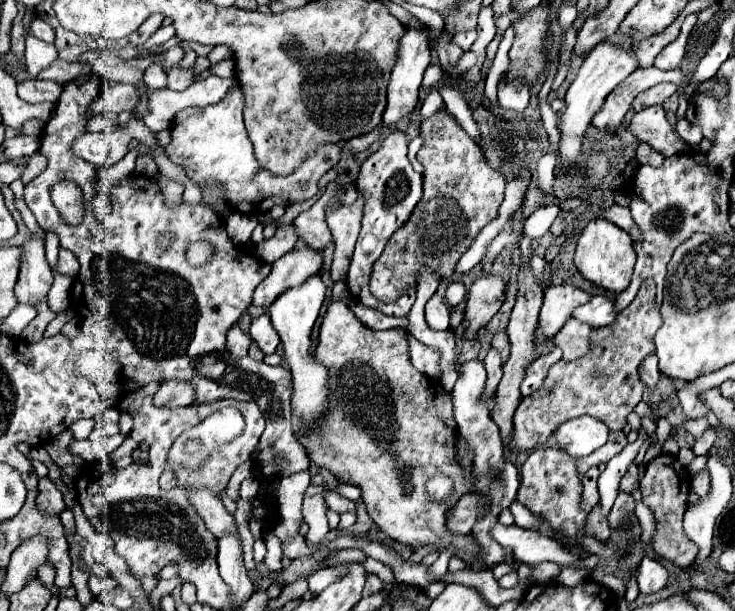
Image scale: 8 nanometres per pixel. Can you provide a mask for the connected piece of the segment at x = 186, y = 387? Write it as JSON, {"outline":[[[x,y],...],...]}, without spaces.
{"outline":[[[165,381],[161,383],[153,403],[157,407],[187,407],[195,403],[195,387],[189,381]]]}

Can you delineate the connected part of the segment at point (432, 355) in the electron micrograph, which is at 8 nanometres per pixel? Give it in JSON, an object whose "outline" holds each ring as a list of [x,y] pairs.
{"outline":[[[409,335],[409,351],[411,351],[411,361],[413,361],[413,365],[415,365],[421,373],[425,373],[425,375],[429,375],[429,377],[441,377],[441,371],[439,371],[439,365],[437,365],[439,353],[437,353],[435,349],[421,345],[417,339],[413,339],[413,337]]]}

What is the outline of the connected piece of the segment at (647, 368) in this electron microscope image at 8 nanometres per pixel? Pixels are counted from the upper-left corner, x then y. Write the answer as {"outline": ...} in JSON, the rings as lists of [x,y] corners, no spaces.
{"outline":[[[649,355],[647,359],[643,359],[641,367],[639,367],[639,375],[641,375],[641,381],[649,387],[649,389],[655,389],[657,383],[659,383],[659,369],[657,369],[657,355]]]}

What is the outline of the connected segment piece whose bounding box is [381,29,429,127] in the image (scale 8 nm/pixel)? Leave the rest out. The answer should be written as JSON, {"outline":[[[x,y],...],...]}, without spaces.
{"outline":[[[407,29],[407,33],[403,35],[401,43],[399,43],[399,51],[397,51],[397,65],[393,67],[393,75],[387,87],[387,105],[383,111],[383,119],[381,119],[381,127],[391,127],[395,125],[399,119],[407,117],[413,107],[417,105],[417,93],[421,87],[421,79],[423,73],[429,65],[429,43],[427,43],[427,35],[423,31],[413,31]]]}

